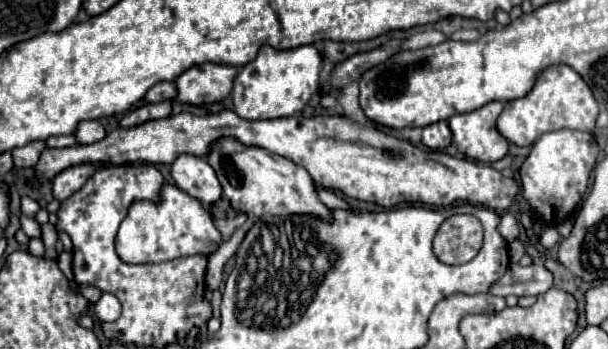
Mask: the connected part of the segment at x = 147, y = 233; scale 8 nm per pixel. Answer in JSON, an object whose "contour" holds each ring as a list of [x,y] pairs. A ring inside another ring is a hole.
{"contour":[[[165,183],[161,195],[161,205],[151,201],[137,201],[129,207],[129,213],[121,223],[119,237],[115,239],[117,255],[125,263],[159,263],[189,255],[209,257],[215,253],[223,243],[223,237],[213,225],[213,219],[203,211],[201,203],[169,183]]]}

